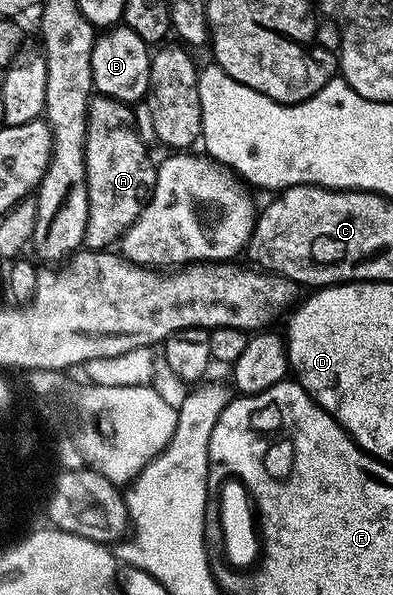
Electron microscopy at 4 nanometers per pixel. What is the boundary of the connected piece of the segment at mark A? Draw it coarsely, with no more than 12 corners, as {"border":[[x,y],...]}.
{"border":[[90,100],[87,250],[149,202],[157,168],[129,104]]}

